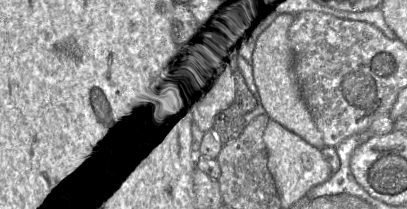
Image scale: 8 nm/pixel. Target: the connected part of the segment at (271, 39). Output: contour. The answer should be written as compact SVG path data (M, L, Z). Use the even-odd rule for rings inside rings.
M297 16L279 17L261 38L255 53L254 74L261 103L273 121L300 136L310 145L323 150L326 144L302 95L293 69L290 28Z

